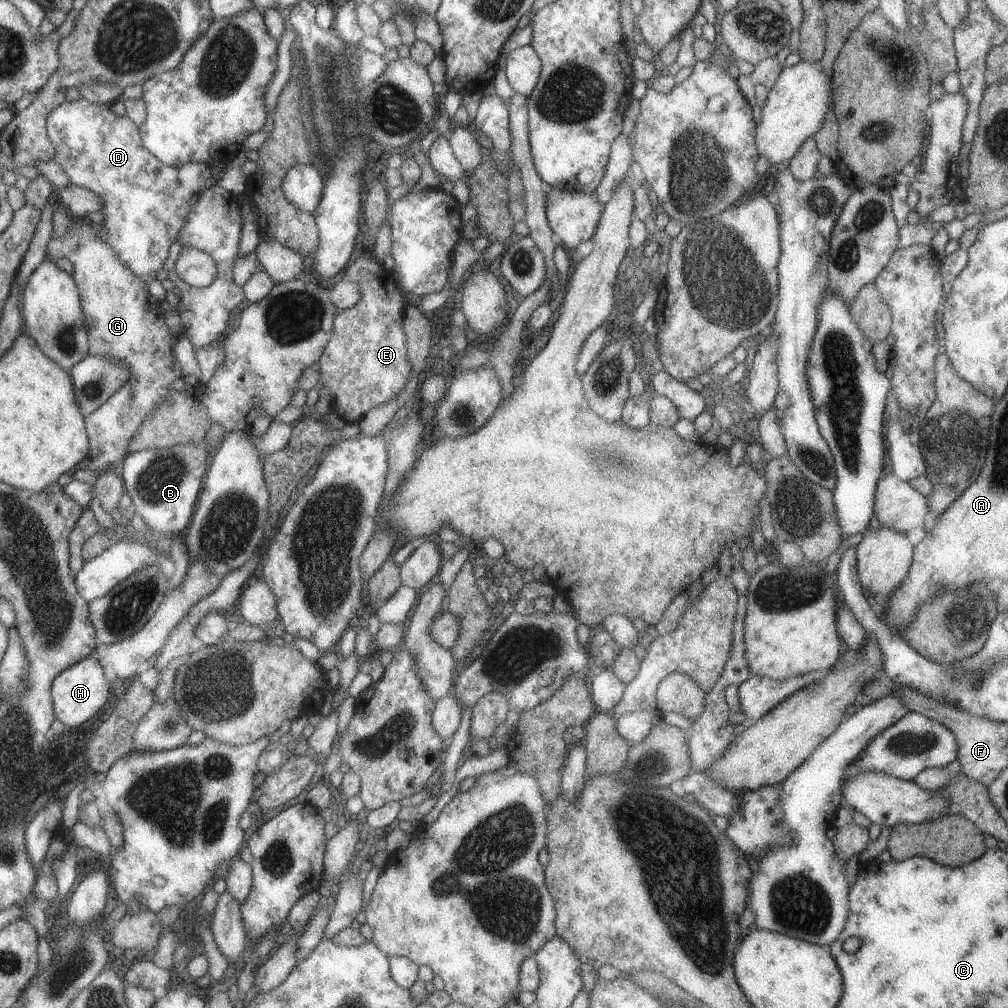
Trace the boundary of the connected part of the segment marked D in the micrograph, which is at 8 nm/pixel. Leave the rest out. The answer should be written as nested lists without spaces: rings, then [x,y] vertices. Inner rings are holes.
[[[85,97],[80,98],[78,101],[65,101],[62,105],[55,108],[48,118],[48,133],[56,148],[56,157],[54,160],[63,166],[71,182],[91,189],[95,194],[101,197],[103,204],[101,212],[104,214],[105,220],[98,229],[103,238],[109,243],[109,246],[113,248],[116,256],[121,259],[121,262],[127,266],[127,268],[133,271],[133,274],[141,277],[147,284],[149,284],[151,280],[155,280],[155,278],[157,278],[157,272],[159,272],[161,268],[164,268],[167,259],[170,257],[170,248],[180,239],[182,230],[186,226],[186,222],[194,206],[198,204],[202,194],[205,194],[207,190],[217,184],[215,176],[213,176],[213,170],[211,170],[212,166],[198,162],[186,162],[181,166],[167,165],[145,146],[142,130],[136,122],[133,122],[128,116],[119,116],[110,105],[98,105],[89,102]]]

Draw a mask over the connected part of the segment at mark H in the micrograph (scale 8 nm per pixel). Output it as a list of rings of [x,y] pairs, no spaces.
[[[86,658],[75,666],[64,670],[54,680],[52,693],[58,720],[66,727],[81,726],[85,720],[95,716],[109,700],[111,696],[111,684],[109,684],[101,662],[95,658]]]

